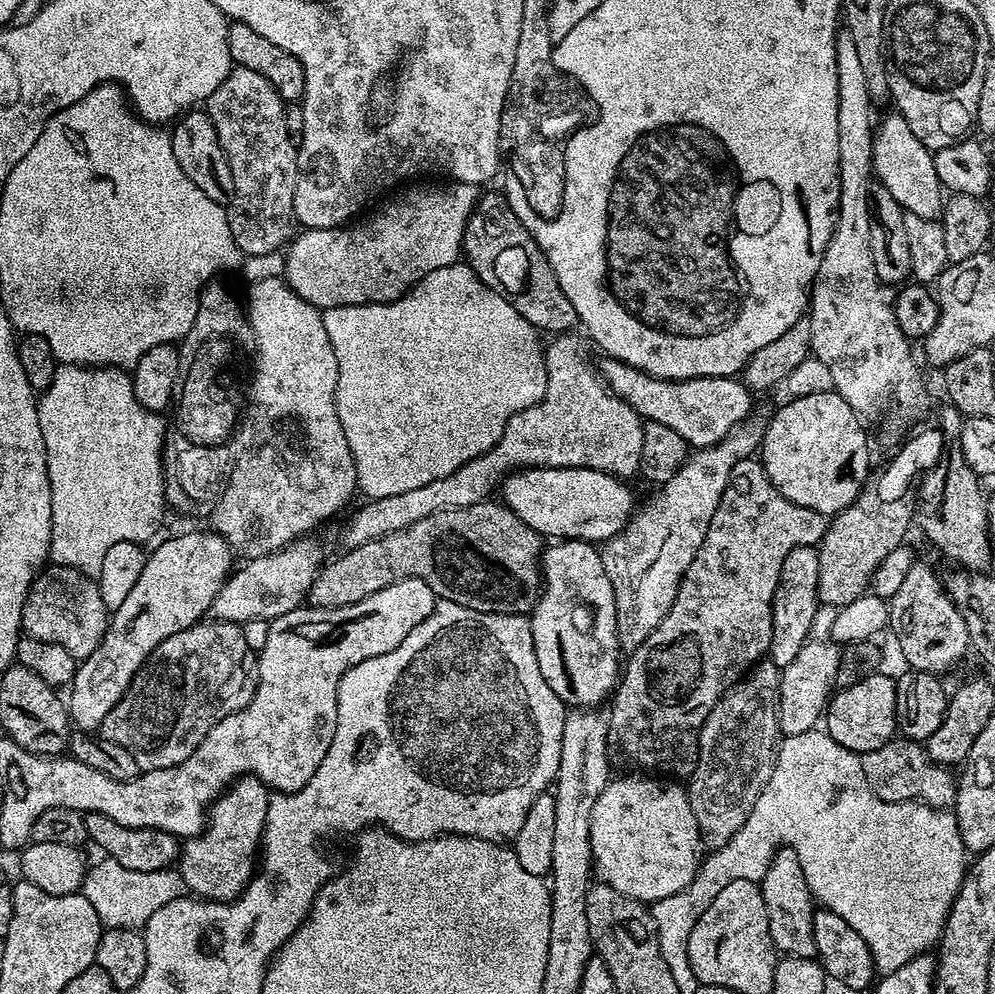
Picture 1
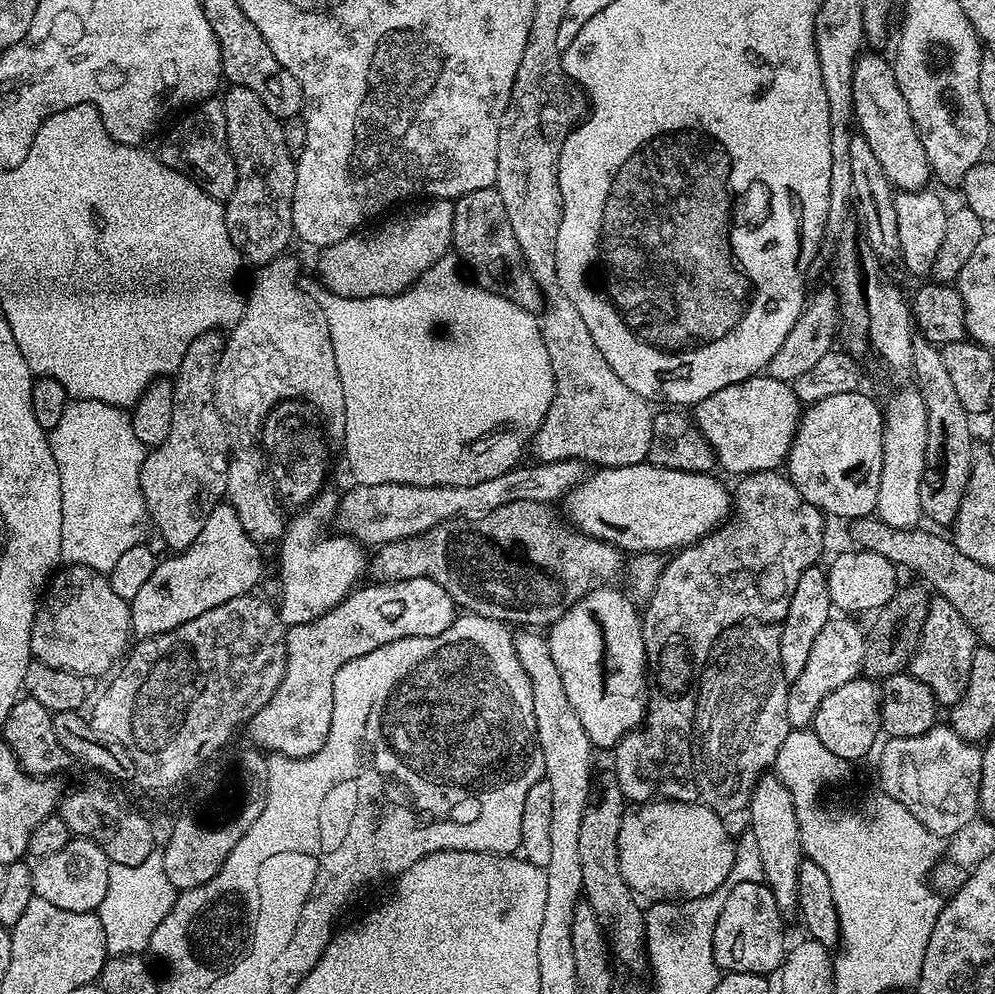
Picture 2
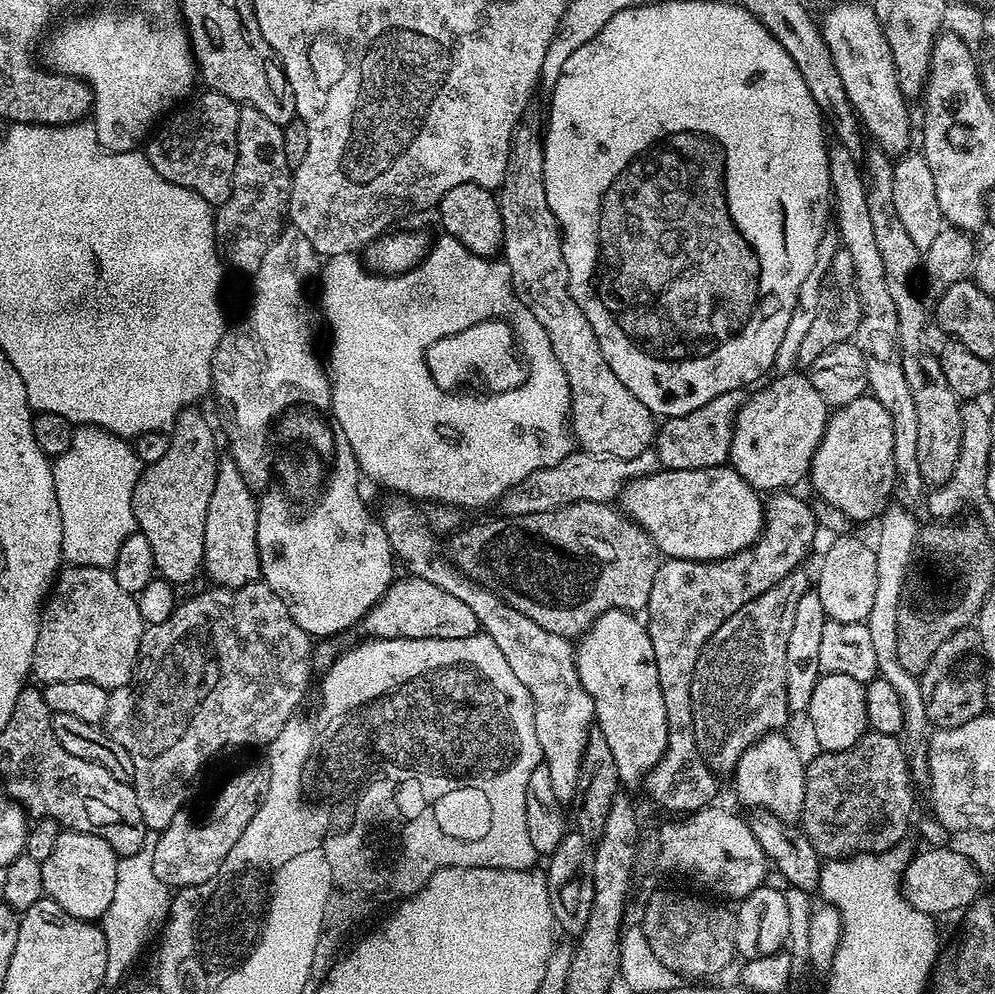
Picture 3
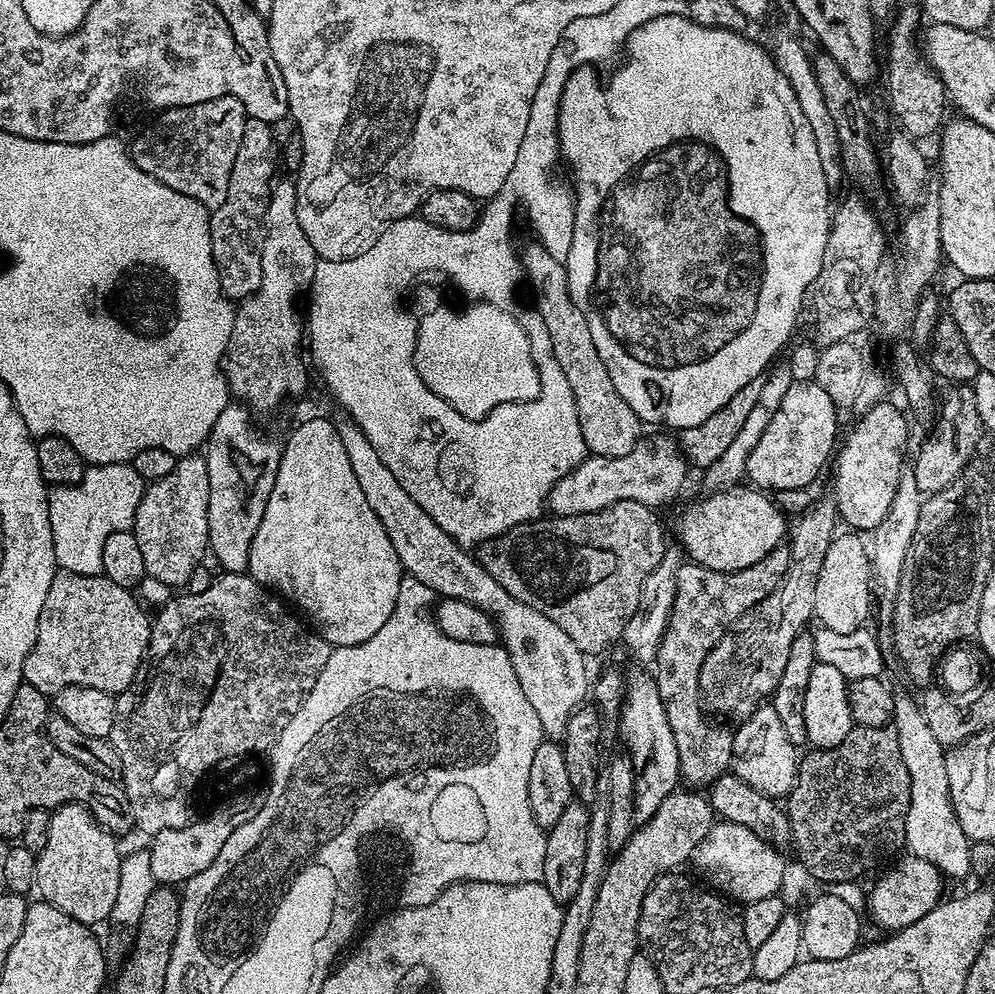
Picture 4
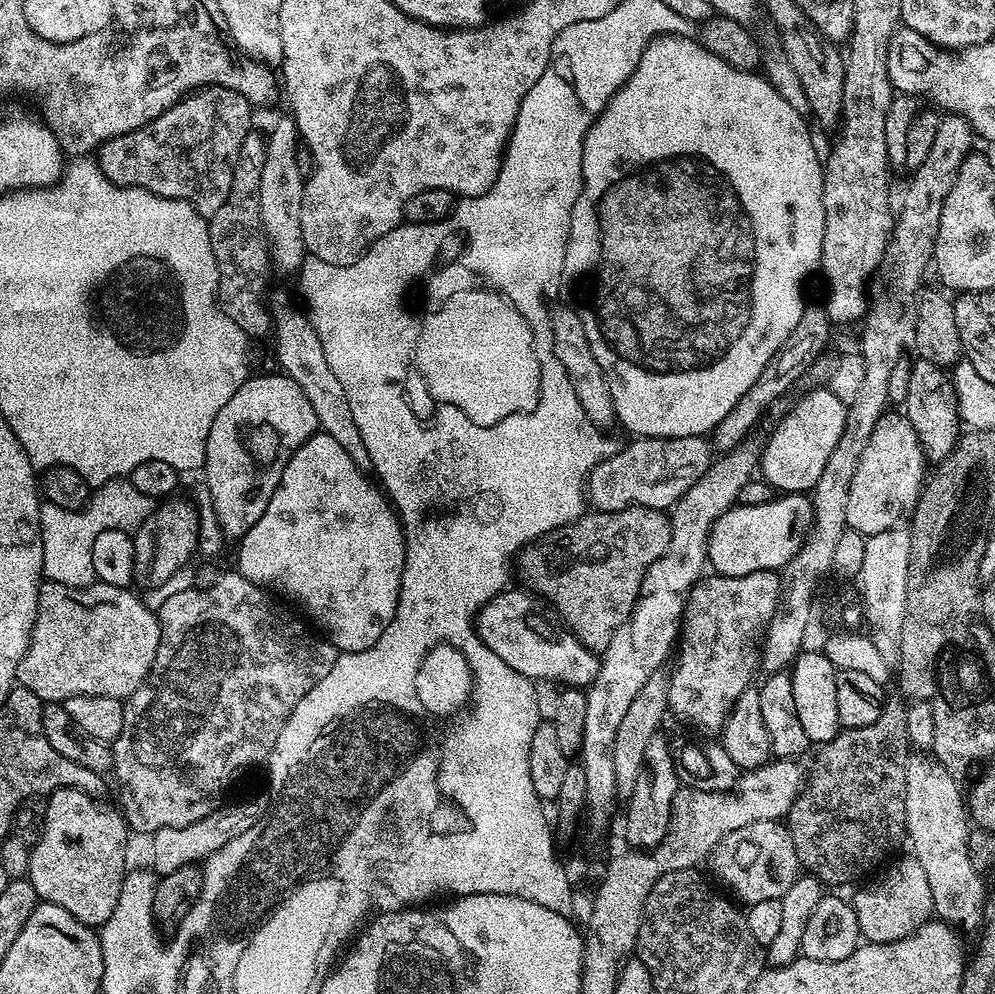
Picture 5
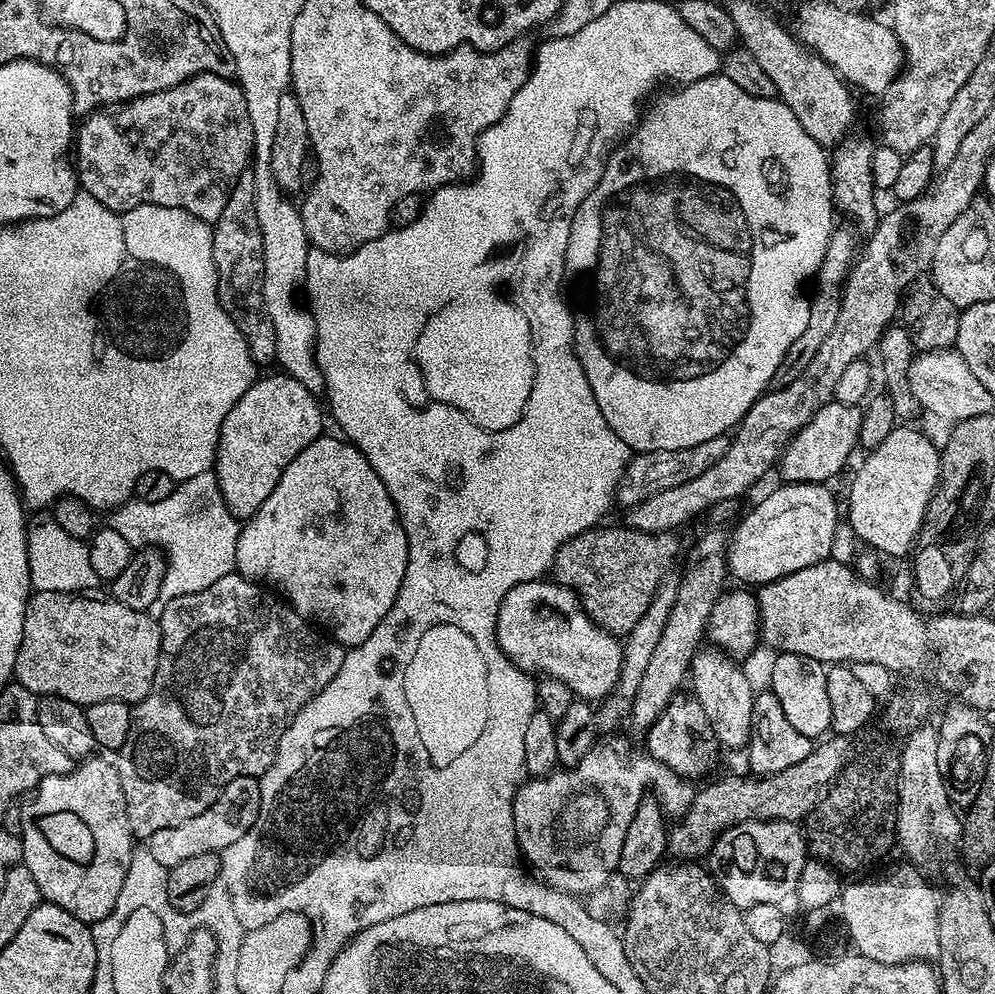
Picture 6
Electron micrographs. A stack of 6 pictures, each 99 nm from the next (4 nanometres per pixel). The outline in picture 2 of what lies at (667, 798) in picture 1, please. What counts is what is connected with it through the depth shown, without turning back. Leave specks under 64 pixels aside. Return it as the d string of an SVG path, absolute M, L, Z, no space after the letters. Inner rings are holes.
M650 800L633 807L624 816L617 840L622 878L633 893L641 892L652 902L683 902L717 892L725 887L724 879L731 874L732 863L736 860L736 852L724 824L727 823L714 810L699 802L683 804L677 800Z

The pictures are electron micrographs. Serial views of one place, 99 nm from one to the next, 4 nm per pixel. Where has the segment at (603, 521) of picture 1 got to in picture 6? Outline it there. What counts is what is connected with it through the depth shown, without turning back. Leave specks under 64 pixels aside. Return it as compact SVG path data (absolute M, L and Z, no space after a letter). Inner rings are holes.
M787 482L781 483L781 488L776 488L769 494L765 500L760 500L752 509L750 507L740 516L738 523L731 529L730 539L728 541L728 571L733 577L736 576L741 585L744 586L759 586L762 584L769 584L783 576L794 574L798 570L806 570L806 566L814 566L818 562L829 559L833 555L832 547L837 547L838 541L836 539L836 529L842 523L842 508L836 505L836 496L828 489L827 483L822 484L790 484Z

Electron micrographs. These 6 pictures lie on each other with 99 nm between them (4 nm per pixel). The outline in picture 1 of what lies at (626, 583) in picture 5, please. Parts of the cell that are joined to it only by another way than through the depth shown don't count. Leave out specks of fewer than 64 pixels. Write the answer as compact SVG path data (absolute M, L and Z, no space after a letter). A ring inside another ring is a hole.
M485 502L469 508L444 508L441 512L418 518L394 534L368 540L362 546L341 551L337 560L316 573L312 585L308 588L306 600L313 608L337 608L362 602L394 582L418 578L430 586L442 600L453 600L470 610L479 612L506 612L509 614L528 614L540 598L542 591L542 537L535 532L518 514L511 512L502 502Z

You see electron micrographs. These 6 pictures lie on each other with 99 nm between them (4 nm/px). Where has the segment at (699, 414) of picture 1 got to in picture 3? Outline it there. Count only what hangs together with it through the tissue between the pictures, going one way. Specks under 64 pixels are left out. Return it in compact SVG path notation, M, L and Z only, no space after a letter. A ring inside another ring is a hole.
M793 370L775 378L777 380L769 379L760 386L765 388L757 387L757 392L752 392L743 406L736 411L736 418L732 421L732 441L728 447L731 468L761 494L795 489L795 484L811 473L812 459L822 442L822 434L826 430L830 415L828 403L822 398L822 394L818 394L818 390L814 390L814 386L810 386L803 371Z

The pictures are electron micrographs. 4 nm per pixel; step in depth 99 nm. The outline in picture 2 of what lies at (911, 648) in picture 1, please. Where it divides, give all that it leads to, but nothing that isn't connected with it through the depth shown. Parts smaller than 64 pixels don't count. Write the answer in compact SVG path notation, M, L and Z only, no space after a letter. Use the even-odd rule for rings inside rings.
M933 599L928 605L928 613L920 631L920 643L908 662L907 671L918 678L918 682L926 682L926 686L930 686L937 705L957 704L964 697L966 682L970 682L970 666L977 647L976 634L962 614L958 614L950 602Z

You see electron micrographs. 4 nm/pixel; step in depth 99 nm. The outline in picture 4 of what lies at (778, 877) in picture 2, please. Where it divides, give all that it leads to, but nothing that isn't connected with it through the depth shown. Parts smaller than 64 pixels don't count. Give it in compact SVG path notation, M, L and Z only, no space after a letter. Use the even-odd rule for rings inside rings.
M761 706L735 729L732 738L731 771L738 778L742 778L746 786L754 786L754 790L773 798L784 798L792 791L796 781L796 752L797 745L792 744L790 738L786 738L786 730L775 710L770 706Z

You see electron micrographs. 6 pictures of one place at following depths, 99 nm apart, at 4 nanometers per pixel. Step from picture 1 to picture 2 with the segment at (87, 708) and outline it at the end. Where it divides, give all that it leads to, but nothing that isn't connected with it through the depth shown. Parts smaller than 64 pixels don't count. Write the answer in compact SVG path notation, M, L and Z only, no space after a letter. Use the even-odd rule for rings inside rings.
M217 504L192 545L172 554L169 560L161 559L142 590L134 594L130 601L133 637L169 632L190 618L198 618L198 614L206 614L206 610L214 610L214 606L222 606L222 602L230 602L230 598L249 595L264 572L260 550L261 545L243 528L232 504Z

